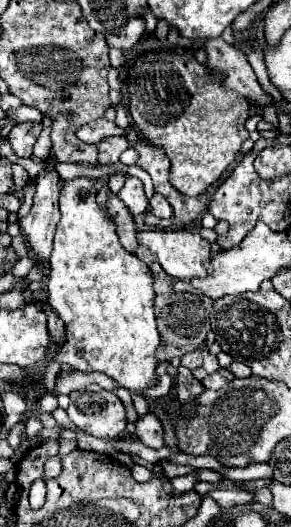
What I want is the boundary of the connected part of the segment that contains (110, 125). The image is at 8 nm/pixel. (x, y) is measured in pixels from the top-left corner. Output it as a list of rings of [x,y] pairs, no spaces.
[[[106,117],[76,129],[76,137],[80,137],[86,143],[98,143],[100,139],[104,139],[108,135],[124,135],[124,129],[120,129],[114,121],[108,121]]]

